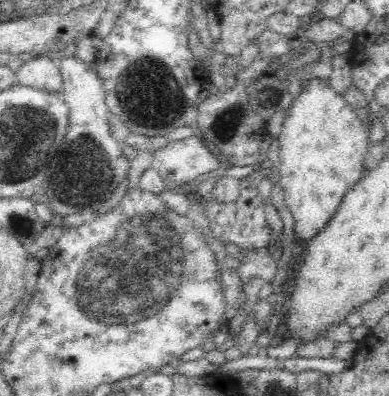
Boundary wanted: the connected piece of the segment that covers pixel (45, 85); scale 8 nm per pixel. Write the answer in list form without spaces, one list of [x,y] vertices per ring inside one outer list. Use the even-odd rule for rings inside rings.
[[[37,55],[21,62],[16,71],[17,83],[53,93],[62,91],[62,77],[57,63],[49,56]]]

